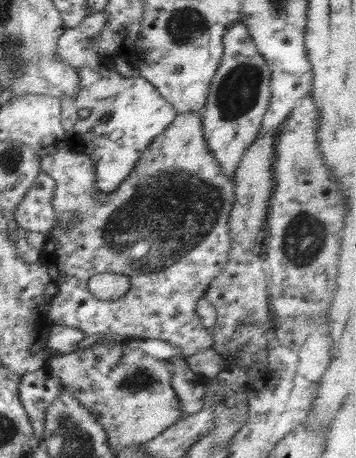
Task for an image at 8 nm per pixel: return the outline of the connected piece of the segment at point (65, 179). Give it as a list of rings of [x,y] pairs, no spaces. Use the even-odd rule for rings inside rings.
[[[177,114],[164,133],[144,150],[130,175],[108,196],[94,190],[94,161],[76,150],[74,145],[41,158],[40,171],[55,180],[56,189],[52,198],[52,207],[57,213],[55,225],[48,232],[38,260],[58,289],[47,307],[53,324],[77,328],[85,336],[120,334],[125,340],[165,340],[179,346],[184,358],[212,347],[213,335],[208,333],[195,310],[198,299],[205,294],[209,284],[228,266],[228,251],[233,243],[228,218],[236,192],[234,179],[224,175],[220,163],[208,149],[201,114]],[[61,213],[75,214],[73,225],[66,228],[58,223],[58,214]],[[100,273],[128,277],[128,292],[112,301],[102,301],[94,296],[87,284]]]

